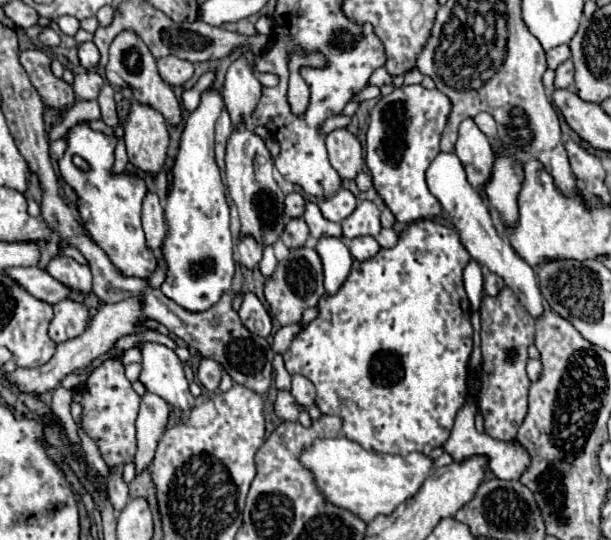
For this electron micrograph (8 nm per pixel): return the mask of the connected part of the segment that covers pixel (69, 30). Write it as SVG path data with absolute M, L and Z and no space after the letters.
M61 16L57 20L57 24L59 24L61 32L63 34L69 34L69 36L75 36L75 32L79 30L79 20L75 16Z

